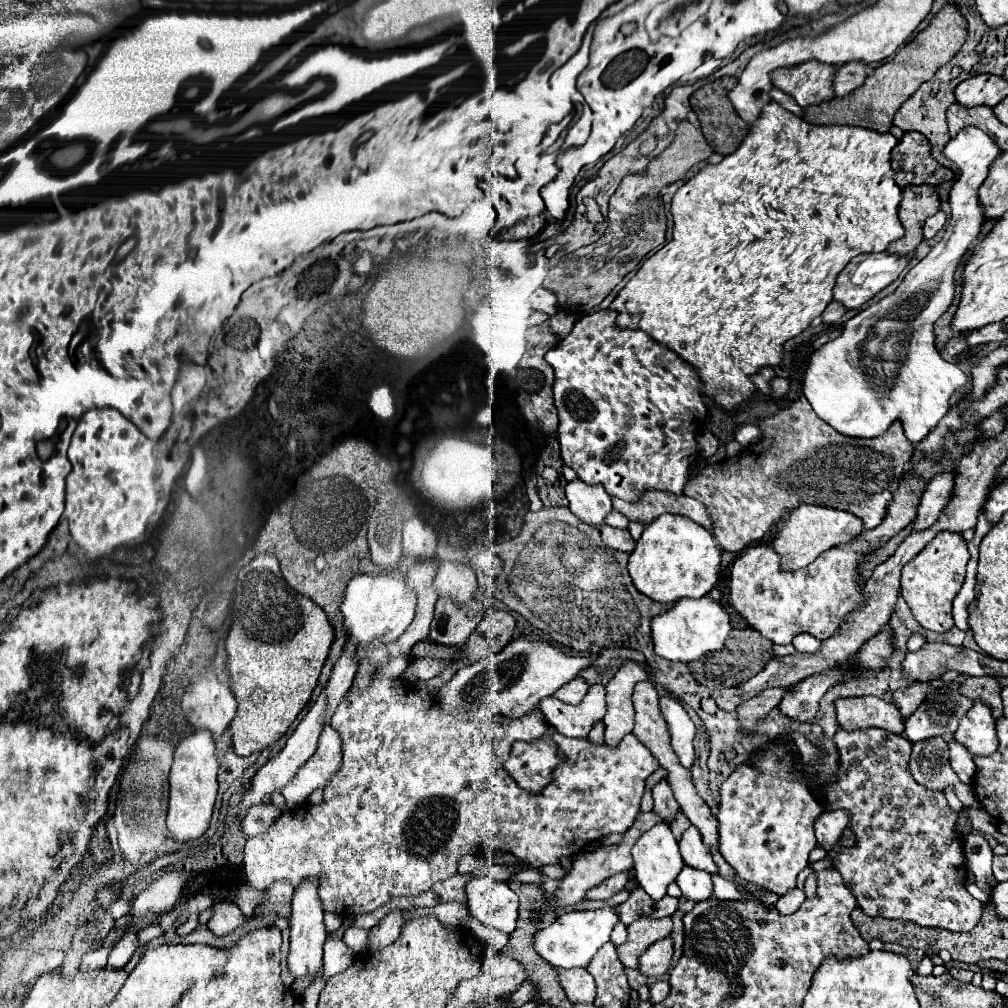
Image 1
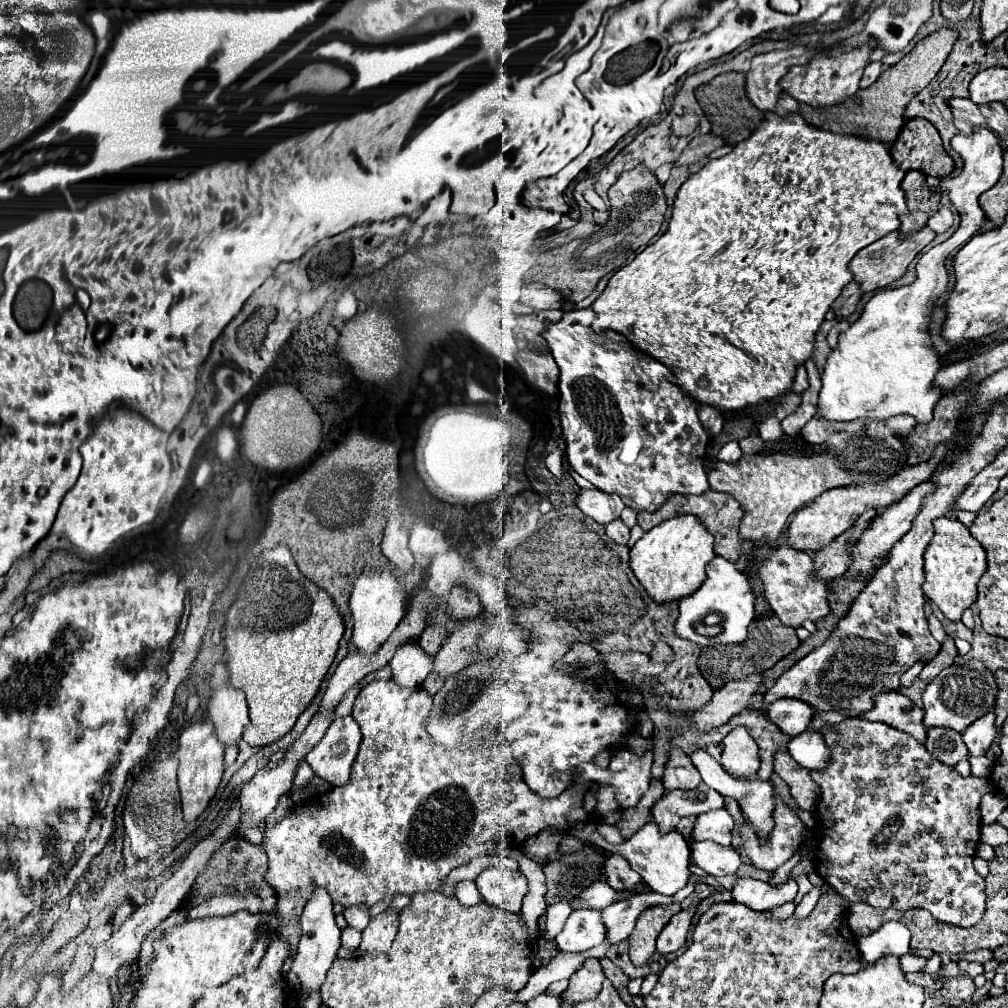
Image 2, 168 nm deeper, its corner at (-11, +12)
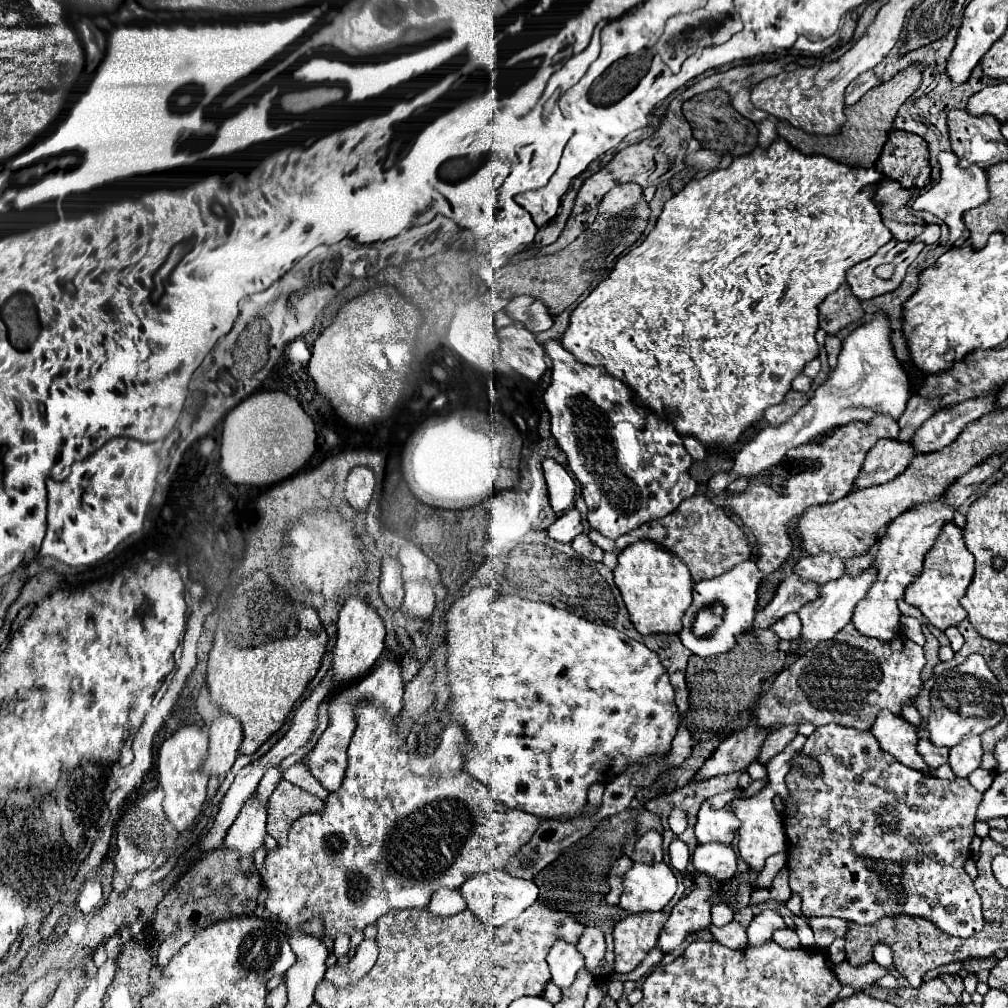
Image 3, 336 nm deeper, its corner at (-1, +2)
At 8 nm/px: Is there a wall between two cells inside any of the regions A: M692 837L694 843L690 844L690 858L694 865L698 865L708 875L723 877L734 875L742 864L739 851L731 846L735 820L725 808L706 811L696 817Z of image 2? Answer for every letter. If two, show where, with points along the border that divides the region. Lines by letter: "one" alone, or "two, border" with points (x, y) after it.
A: two, border (694, 841), (709, 839), (719, 845), (730, 846)

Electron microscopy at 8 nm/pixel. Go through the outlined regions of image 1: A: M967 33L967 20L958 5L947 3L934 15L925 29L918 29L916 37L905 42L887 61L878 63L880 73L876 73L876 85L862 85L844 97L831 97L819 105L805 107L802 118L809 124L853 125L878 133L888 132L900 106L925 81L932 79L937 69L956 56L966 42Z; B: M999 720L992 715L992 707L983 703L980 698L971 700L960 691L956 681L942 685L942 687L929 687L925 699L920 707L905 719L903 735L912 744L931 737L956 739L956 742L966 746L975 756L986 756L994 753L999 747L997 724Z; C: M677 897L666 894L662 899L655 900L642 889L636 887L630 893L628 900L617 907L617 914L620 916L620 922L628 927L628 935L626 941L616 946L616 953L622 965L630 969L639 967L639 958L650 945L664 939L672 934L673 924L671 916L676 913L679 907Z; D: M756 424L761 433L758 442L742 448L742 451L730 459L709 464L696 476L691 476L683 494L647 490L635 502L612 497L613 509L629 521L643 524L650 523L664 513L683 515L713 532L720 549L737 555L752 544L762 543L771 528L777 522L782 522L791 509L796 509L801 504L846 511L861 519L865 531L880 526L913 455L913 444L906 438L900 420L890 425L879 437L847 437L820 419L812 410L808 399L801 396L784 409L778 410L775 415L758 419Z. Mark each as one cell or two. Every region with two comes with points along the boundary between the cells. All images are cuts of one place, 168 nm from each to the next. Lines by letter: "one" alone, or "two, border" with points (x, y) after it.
A: one
B: two, border (973, 700), (971, 706), (959, 720), (953, 737)
C: two, border (670, 917), (643, 915), (634, 919), (627, 926)
D: two, border (682, 494), (696, 498), (705, 507), (713, 531)

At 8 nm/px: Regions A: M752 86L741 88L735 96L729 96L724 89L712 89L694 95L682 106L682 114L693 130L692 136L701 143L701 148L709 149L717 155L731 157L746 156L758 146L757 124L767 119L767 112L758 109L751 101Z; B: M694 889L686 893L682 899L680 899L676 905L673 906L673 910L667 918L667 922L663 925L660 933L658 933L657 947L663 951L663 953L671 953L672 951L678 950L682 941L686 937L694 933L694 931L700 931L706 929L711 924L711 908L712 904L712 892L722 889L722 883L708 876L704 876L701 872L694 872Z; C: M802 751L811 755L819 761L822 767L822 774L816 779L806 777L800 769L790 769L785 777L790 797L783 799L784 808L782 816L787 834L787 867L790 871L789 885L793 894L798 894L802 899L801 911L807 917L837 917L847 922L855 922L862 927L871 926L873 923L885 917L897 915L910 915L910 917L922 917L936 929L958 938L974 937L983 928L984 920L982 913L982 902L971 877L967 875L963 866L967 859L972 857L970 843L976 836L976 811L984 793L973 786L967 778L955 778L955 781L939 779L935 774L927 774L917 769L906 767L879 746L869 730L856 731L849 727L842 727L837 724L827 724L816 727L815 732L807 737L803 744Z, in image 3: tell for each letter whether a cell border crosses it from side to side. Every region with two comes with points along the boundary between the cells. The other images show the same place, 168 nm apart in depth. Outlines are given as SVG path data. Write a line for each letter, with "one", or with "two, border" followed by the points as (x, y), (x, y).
A: two, border (732, 96), (730, 101), (732, 106), (756, 124)
B: one
C: one

